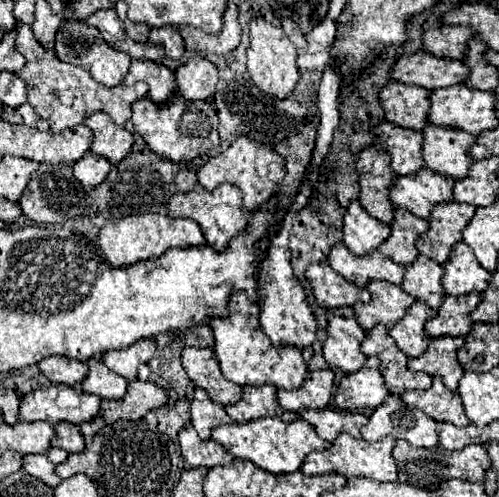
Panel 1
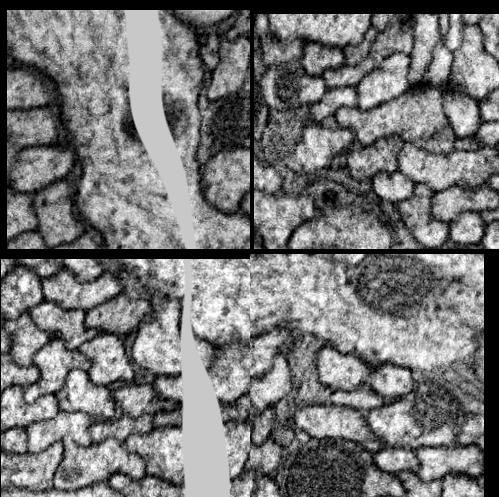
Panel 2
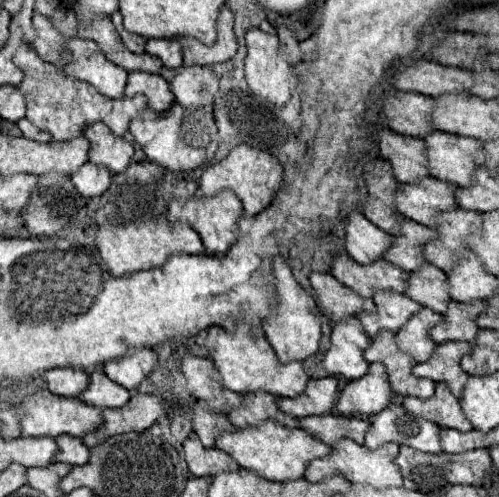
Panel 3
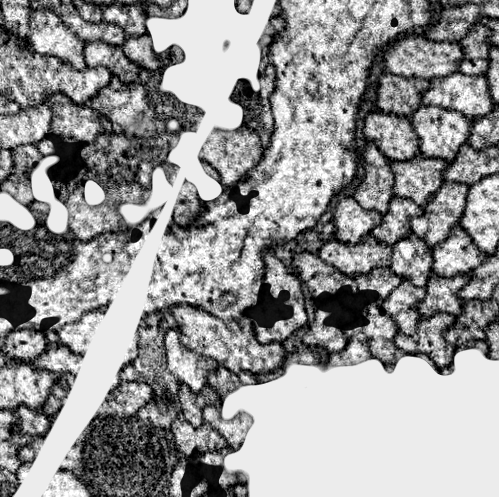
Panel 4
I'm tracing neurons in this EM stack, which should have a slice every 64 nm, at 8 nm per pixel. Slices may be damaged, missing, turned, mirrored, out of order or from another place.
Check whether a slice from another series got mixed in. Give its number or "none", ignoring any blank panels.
none

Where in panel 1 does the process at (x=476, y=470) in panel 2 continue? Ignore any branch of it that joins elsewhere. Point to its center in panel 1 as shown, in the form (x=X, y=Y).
(x=28, y=438)

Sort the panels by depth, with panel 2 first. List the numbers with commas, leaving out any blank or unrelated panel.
2, 4, 3, 1

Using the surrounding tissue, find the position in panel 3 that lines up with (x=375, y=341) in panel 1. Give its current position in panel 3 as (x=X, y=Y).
(x=378, y=347)

